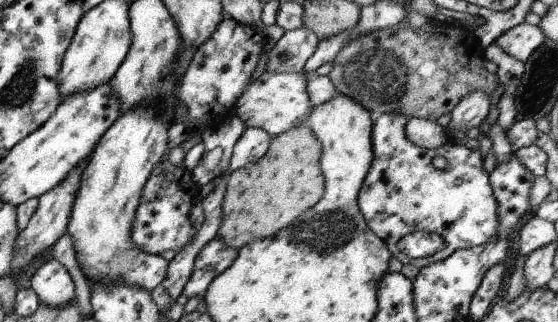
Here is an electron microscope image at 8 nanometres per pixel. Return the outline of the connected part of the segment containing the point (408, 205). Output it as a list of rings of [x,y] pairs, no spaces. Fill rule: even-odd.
[[[384,113],[374,117],[372,132],[373,160],[363,186],[357,196],[358,208],[364,216],[368,229],[385,242],[392,257],[405,264],[413,264],[422,269],[431,264],[449,259],[460,249],[469,249],[497,238],[498,203],[490,186],[490,174],[484,170],[484,157],[480,150],[471,150],[465,144],[457,144],[450,138],[435,149],[423,149],[411,143],[405,132],[408,119],[397,113]],[[442,156],[447,159],[445,171],[435,169],[433,158]],[[413,231],[435,231],[447,244],[444,250],[433,256],[411,259],[397,249],[397,242]]]

